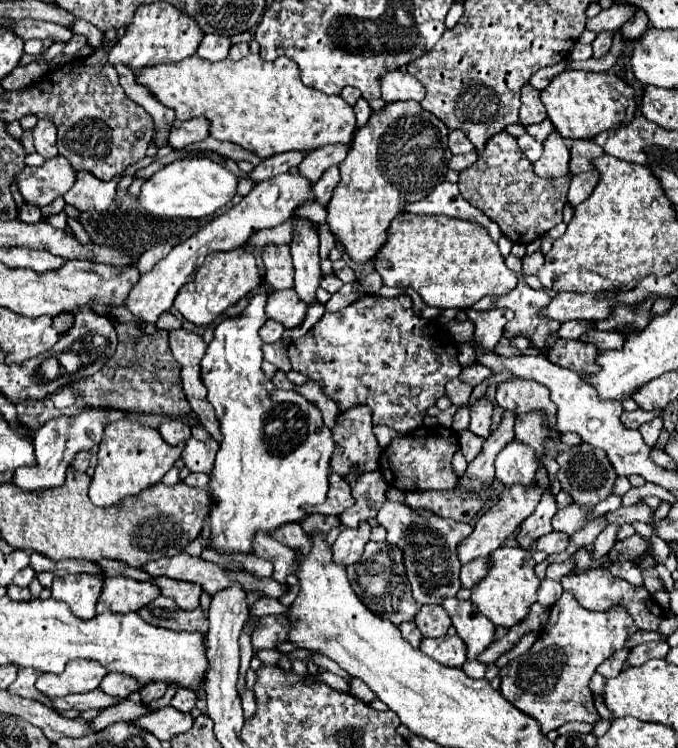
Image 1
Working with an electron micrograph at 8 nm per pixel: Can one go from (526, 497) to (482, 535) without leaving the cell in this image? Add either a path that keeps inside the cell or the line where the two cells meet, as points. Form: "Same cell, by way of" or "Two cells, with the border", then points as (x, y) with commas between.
Same cell, by way of (503, 516)

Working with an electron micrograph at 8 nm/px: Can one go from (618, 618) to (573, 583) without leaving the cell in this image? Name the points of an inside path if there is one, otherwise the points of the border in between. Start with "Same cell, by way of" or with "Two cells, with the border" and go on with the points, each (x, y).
Two cells, with the border (565, 592), (572, 594), (583, 608), (592, 611), (607, 611), (611, 606), (623, 605), (626, 611), (629, 611), (637, 626)

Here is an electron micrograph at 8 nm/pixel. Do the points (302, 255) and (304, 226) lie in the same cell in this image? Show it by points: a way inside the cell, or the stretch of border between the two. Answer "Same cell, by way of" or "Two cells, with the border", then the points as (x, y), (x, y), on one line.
Same cell, by way of (308, 251)

